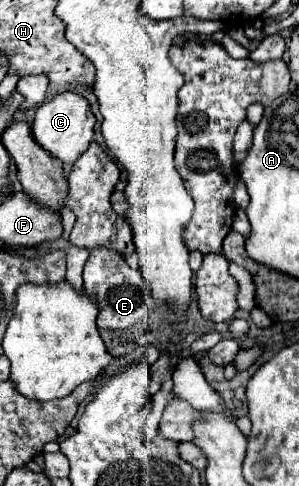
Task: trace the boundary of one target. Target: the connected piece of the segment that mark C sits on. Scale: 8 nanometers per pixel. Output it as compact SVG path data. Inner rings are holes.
M63 92L37 108L31 128L33 128L33 136L45 150L49 150L61 162L73 164L91 144L95 136L95 124L97 124L97 118L91 112L89 102L75 92Z

